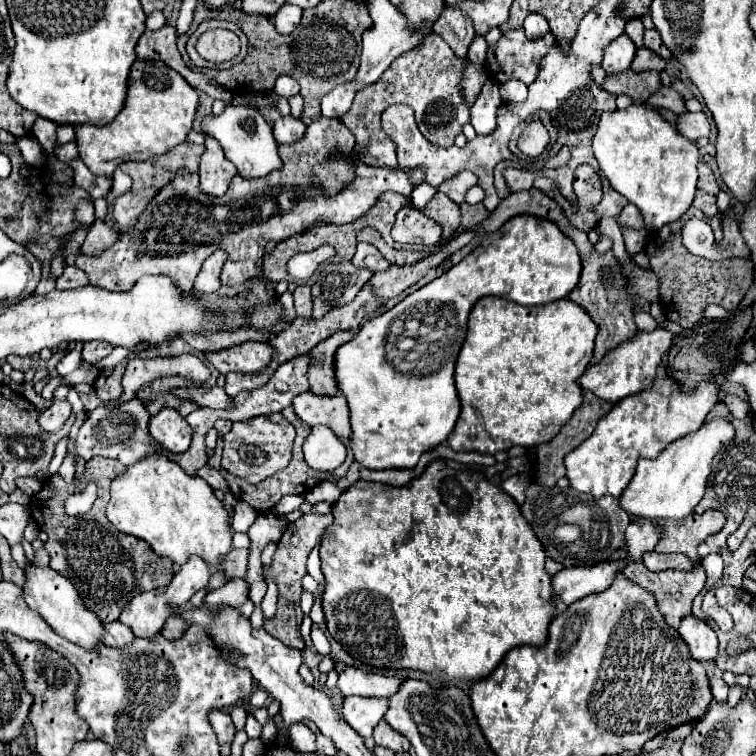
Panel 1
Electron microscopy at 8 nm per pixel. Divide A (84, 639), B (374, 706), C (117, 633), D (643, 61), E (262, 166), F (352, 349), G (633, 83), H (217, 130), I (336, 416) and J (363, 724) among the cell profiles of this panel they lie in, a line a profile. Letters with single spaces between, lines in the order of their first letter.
A
B J
C
D
E H
F
G
I

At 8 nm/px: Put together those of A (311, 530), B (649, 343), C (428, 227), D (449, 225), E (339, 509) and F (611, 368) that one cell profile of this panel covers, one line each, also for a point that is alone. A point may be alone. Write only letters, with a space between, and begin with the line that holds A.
A
B F
C
D
E

